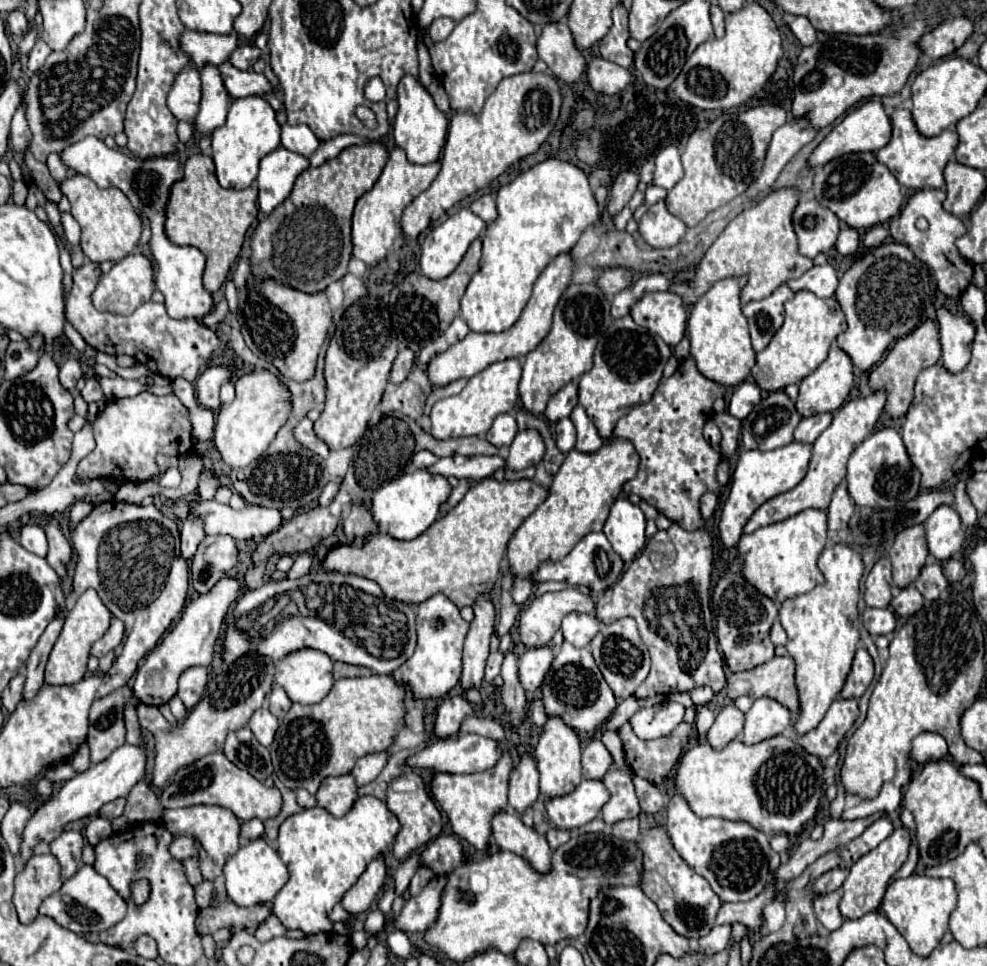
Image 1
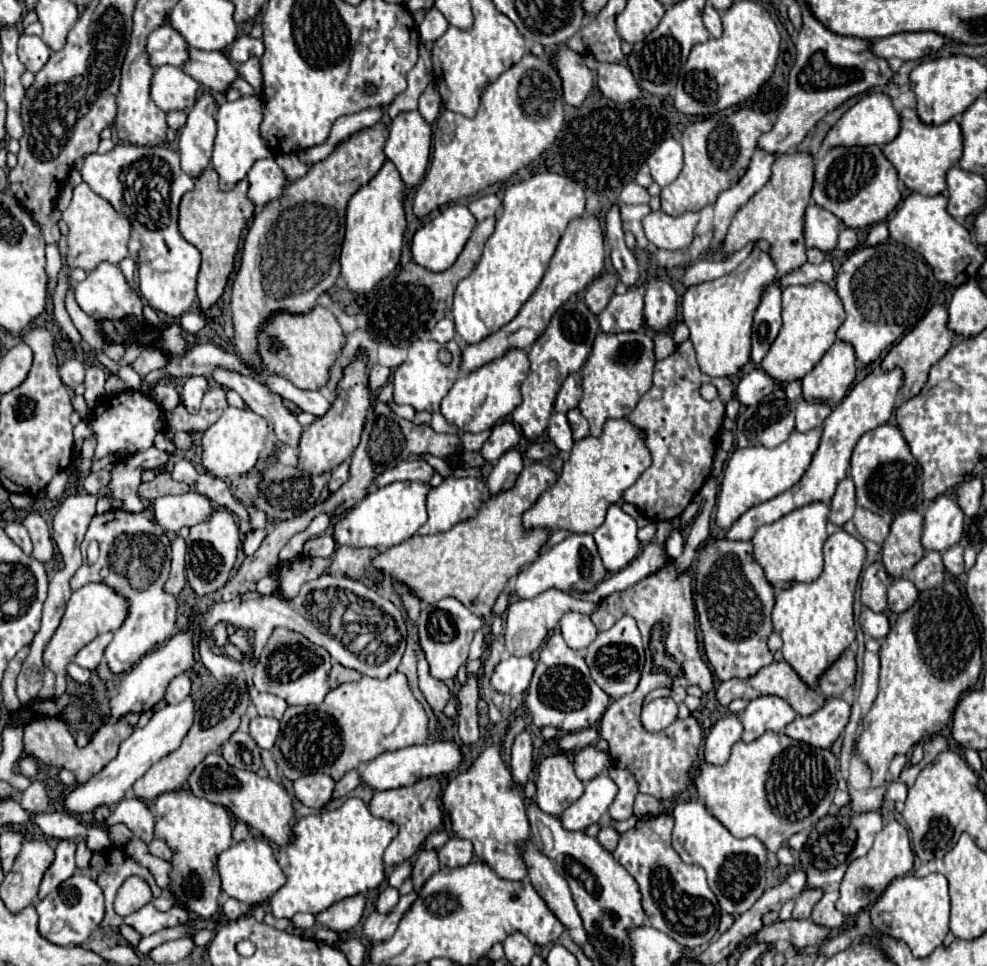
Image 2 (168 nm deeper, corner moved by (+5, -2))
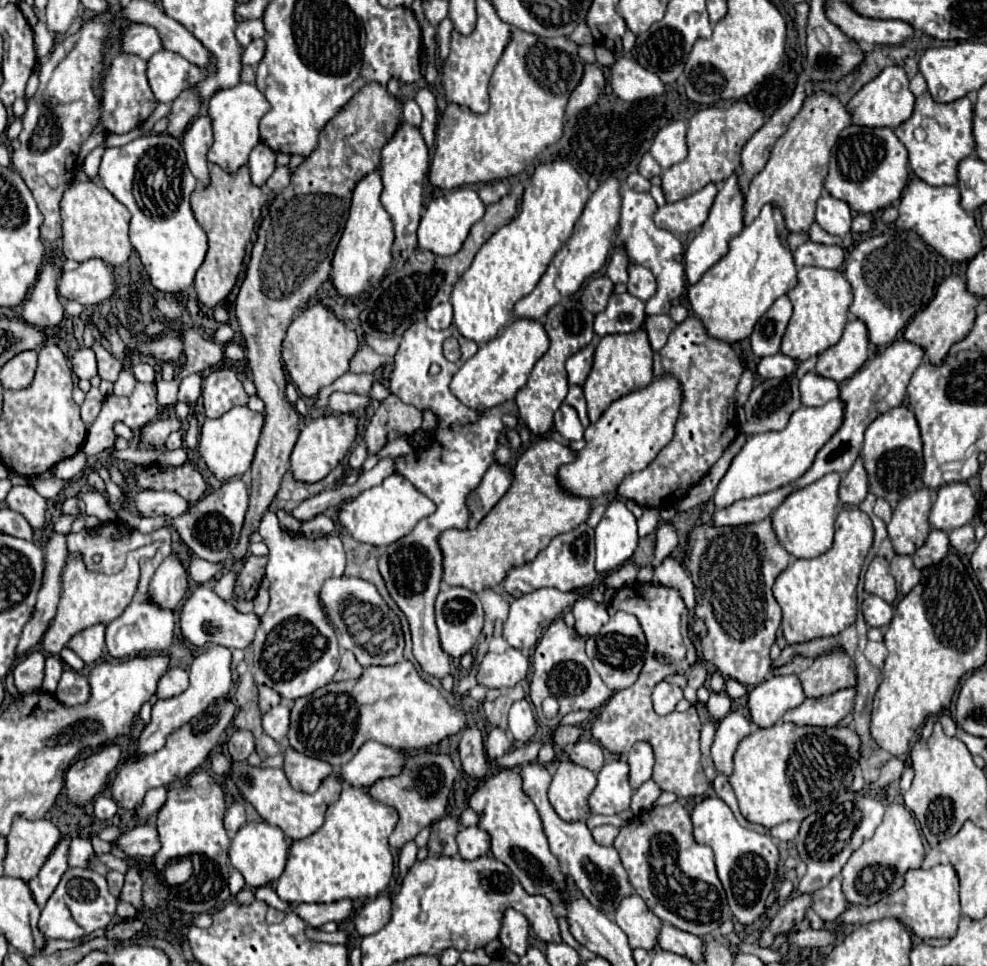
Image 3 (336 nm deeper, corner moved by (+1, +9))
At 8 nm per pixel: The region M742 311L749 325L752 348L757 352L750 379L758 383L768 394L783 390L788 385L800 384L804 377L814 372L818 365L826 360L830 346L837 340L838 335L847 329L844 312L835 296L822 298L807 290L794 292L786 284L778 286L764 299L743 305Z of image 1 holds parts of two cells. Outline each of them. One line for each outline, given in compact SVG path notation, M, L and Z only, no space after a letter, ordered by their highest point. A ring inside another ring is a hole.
M782 284L768 297L743 305L742 311L749 325L752 348L755 352L763 351L782 327L785 319L785 301L794 298L794 293L790 287Z
M807 290L794 293L794 298L785 301L785 319L782 327L770 343L756 354L756 363L751 369L753 379L768 394L783 390L788 385L800 384L804 377L814 372L826 360L830 346L838 335L847 329L846 318L835 296L822 298Z

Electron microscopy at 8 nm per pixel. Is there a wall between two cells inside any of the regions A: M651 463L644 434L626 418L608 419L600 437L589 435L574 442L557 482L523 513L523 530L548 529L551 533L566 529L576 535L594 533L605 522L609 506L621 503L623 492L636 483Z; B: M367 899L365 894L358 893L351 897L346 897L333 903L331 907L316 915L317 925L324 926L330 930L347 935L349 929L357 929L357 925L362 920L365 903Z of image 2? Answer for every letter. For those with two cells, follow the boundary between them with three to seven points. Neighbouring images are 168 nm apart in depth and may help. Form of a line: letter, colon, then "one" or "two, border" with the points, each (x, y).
A: one
B: one

